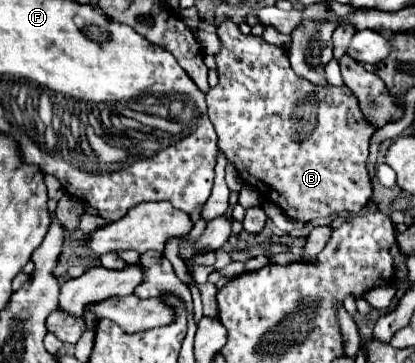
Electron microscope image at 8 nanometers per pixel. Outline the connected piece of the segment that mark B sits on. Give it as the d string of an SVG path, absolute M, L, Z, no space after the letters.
M224 21L216 33L222 39L222 51L216 55L220 83L206 93L208 117L216 129L218 147L244 177L242 181L296 221L324 219L342 211L360 213L372 195L366 159L374 129L364 121L352 91L346 85L316 89L316 85L300 81L292 73L288 53L282 47L268 45L262 37L240 33L232 21Z

